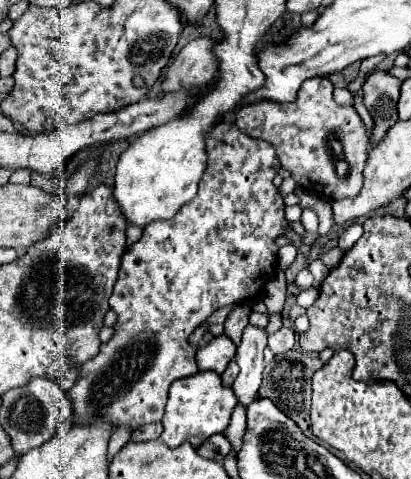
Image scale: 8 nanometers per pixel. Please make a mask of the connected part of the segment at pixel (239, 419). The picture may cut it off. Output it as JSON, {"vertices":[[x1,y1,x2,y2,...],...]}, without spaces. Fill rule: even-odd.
{"vertices":[[236,407,234,413,232,413,232,421,230,421,228,429,224,431,226,439,230,441,230,445,232,445,232,449,234,449,236,453,238,453,240,447,242,447,242,437,244,437,244,433,246,433,246,409]]}

